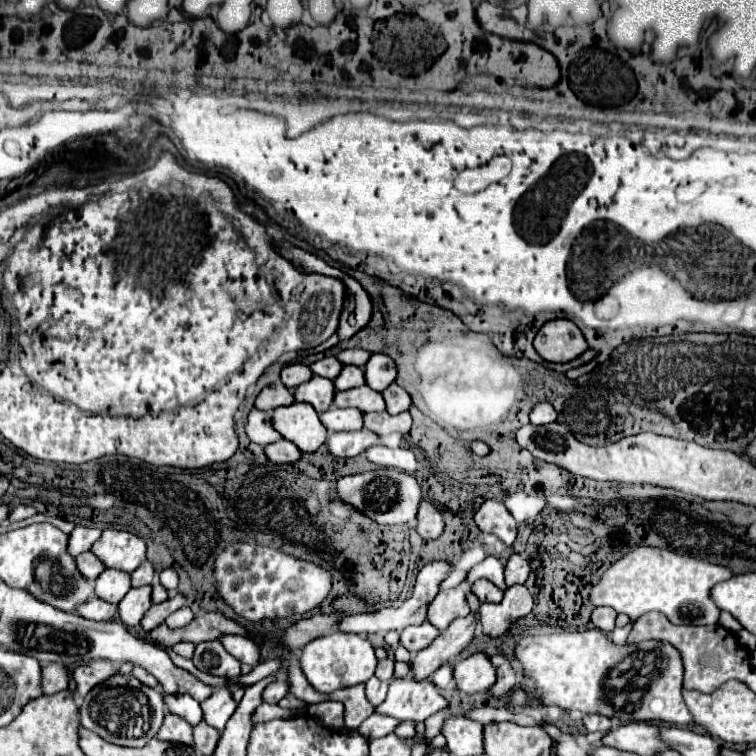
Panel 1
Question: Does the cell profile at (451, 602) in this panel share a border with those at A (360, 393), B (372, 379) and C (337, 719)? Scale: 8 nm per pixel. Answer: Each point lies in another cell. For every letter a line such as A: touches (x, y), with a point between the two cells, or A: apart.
A: apart
B: apart
C: apart

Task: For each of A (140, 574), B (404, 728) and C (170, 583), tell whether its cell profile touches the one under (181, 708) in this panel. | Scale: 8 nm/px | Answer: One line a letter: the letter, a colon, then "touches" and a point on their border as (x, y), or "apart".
A: apart
B: apart
C: apart

